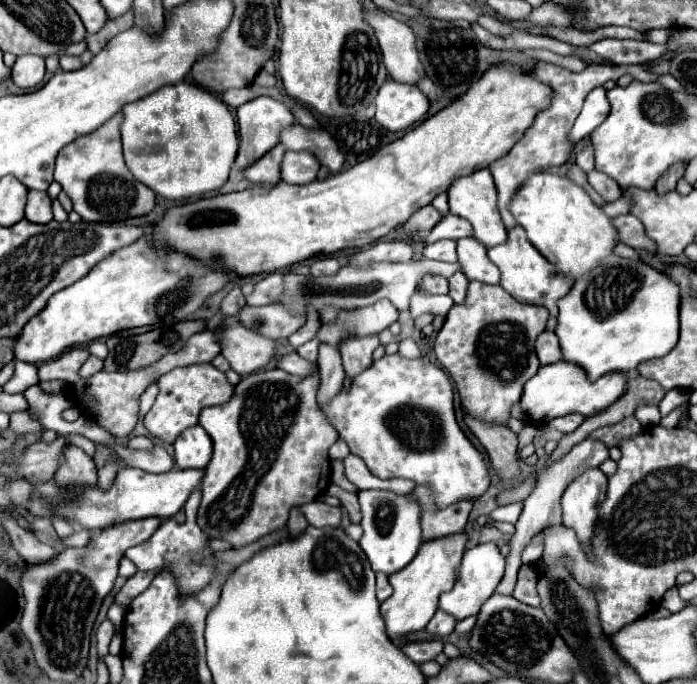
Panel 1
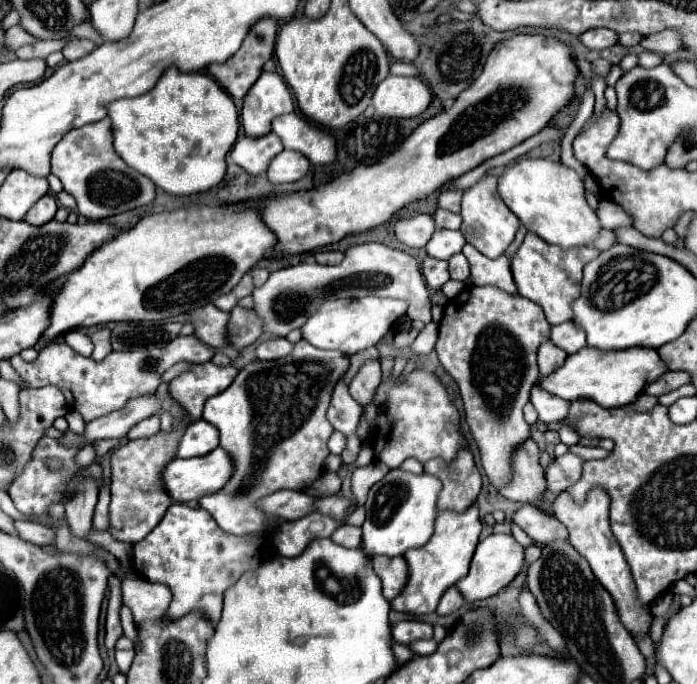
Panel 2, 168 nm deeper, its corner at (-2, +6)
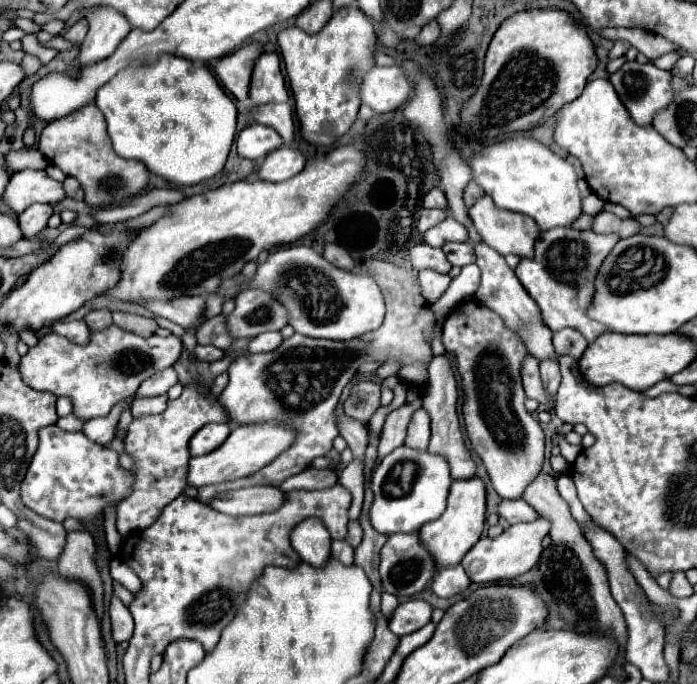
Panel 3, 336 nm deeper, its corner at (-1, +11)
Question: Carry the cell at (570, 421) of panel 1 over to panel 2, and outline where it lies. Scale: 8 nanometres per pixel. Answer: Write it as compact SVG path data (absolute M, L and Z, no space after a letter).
M538 384L532 388L530 402L534 404L534 408L538 412L538 420L544 422L544 424L564 420L568 416L568 410L570 410L570 402L568 400L560 400L556 396L544 392Z

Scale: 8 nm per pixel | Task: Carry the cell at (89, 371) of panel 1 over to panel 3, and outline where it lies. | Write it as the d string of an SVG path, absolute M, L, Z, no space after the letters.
M97 309L97 311L89 311L83 321L87 323L89 329L103 329L107 325L111 325L111 311L109 309Z

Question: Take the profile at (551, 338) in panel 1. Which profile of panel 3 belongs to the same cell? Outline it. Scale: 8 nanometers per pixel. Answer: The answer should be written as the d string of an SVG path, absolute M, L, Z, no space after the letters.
M553 359L541 361L541 381L543 381L547 395L553 397L559 389L559 383L561 383L561 373L559 373L557 361L553 361Z

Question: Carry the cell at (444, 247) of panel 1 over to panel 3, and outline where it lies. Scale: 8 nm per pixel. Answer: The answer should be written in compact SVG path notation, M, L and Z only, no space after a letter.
M447 217L445 221L441 221L439 225L431 227L425 235L423 235L425 243L429 241L445 241L445 243L451 243L451 241L467 241L467 229L457 223L453 217Z

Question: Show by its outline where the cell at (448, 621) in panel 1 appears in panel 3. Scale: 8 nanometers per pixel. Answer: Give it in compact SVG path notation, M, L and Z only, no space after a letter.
M453 565L453 567L443 567L437 571L431 589L439 597L455 597L463 593L469 587L469 583L471 579L467 577L463 565Z

